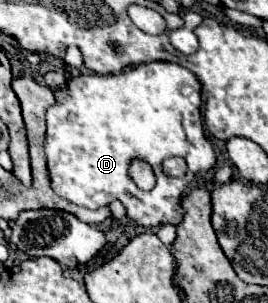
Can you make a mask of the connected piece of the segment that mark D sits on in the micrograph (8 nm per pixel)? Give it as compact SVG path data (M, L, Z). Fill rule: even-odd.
M147 62L139 64L121 74L87 74L71 78L67 90L55 92L55 104L47 110L47 138L45 138L45 156L47 170L51 178L51 188L57 196L85 206L99 208L109 204L111 200L121 200L127 208L127 216L141 226L157 226L157 224L173 224L177 226L183 218L181 208L181 190L187 188L195 178L206 177L209 170L215 169L215 152L210 140L207 140L199 110L203 104L203 86L199 78L173 62ZM169 156L181 156L187 162L187 173L182 178L169 178L162 173L162 162ZM139 158L151 164L157 184L153 190L141 190L131 174L127 174L131 160Z

